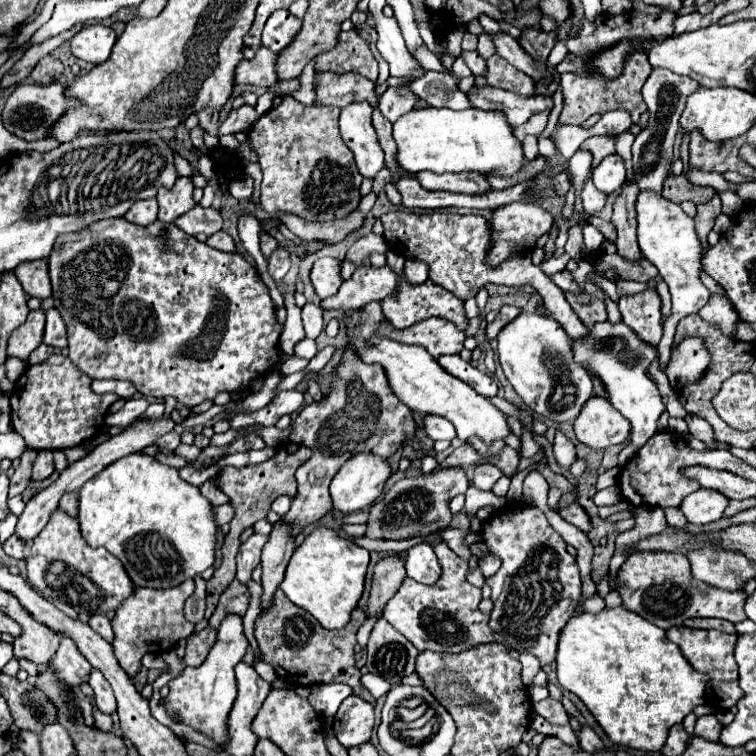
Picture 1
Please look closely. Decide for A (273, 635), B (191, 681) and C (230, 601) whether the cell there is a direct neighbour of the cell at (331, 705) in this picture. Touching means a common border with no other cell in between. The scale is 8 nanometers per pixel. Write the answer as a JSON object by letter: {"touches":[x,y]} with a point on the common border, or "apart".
{"A":{"touches":[334,681]},"B":"apart","C":"apart"}

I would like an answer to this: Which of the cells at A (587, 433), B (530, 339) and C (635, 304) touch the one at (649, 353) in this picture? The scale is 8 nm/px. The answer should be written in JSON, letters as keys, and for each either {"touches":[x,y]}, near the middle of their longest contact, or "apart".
{"A":{"touches":[621,414]},"B":{"touches":[576,362]},"C":{"touches":[636,333]}}

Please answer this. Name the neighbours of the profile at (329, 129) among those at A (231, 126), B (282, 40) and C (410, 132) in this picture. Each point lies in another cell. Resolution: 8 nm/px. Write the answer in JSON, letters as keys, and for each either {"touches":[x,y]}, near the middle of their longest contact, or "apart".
{"A":{"touches":[253,123]},"B":"apart","C":"apart"}

